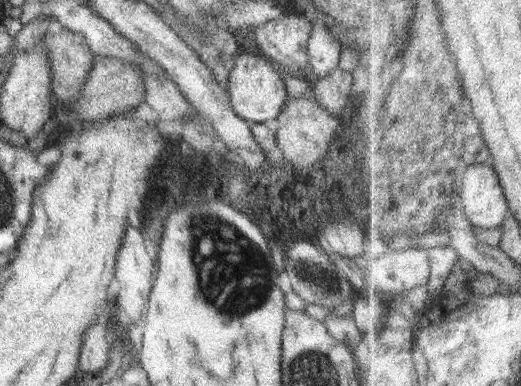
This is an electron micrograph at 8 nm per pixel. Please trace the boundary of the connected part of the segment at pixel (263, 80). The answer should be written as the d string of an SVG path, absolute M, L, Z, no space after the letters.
M242 49L235 57L234 66L228 75L228 93L234 111L251 123L264 124L269 119L276 119L289 97L282 79L283 73L272 60Z

